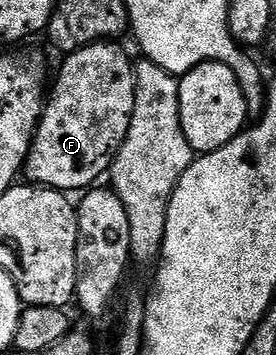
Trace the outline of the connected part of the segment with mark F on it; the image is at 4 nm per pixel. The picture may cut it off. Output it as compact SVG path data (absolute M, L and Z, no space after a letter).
M93 42L74 54L65 55L66 63L58 74L58 87L54 99L45 103L34 140L30 144L30 154L26 157L24 178L27 183L44 186L48 190L85 191L93 187L98 177L105 175L114 163L114 157L128 136L128 128L134 111L134 79L136 66L118 44Z

